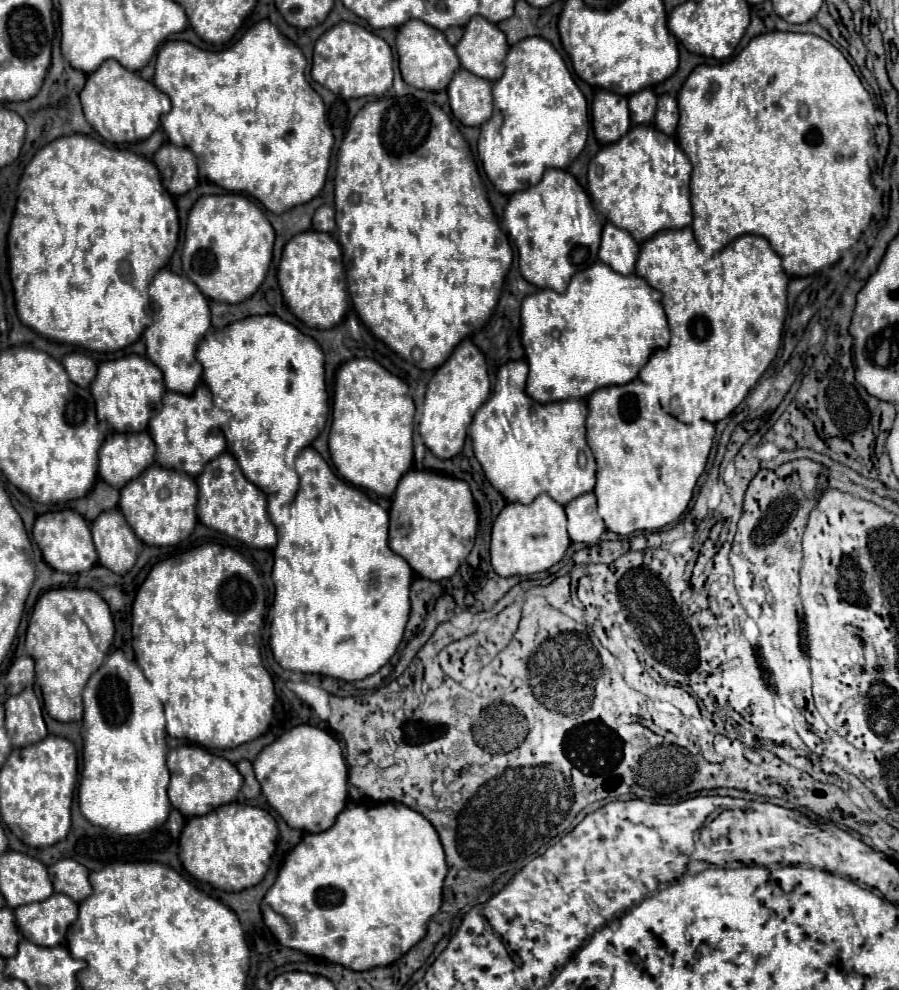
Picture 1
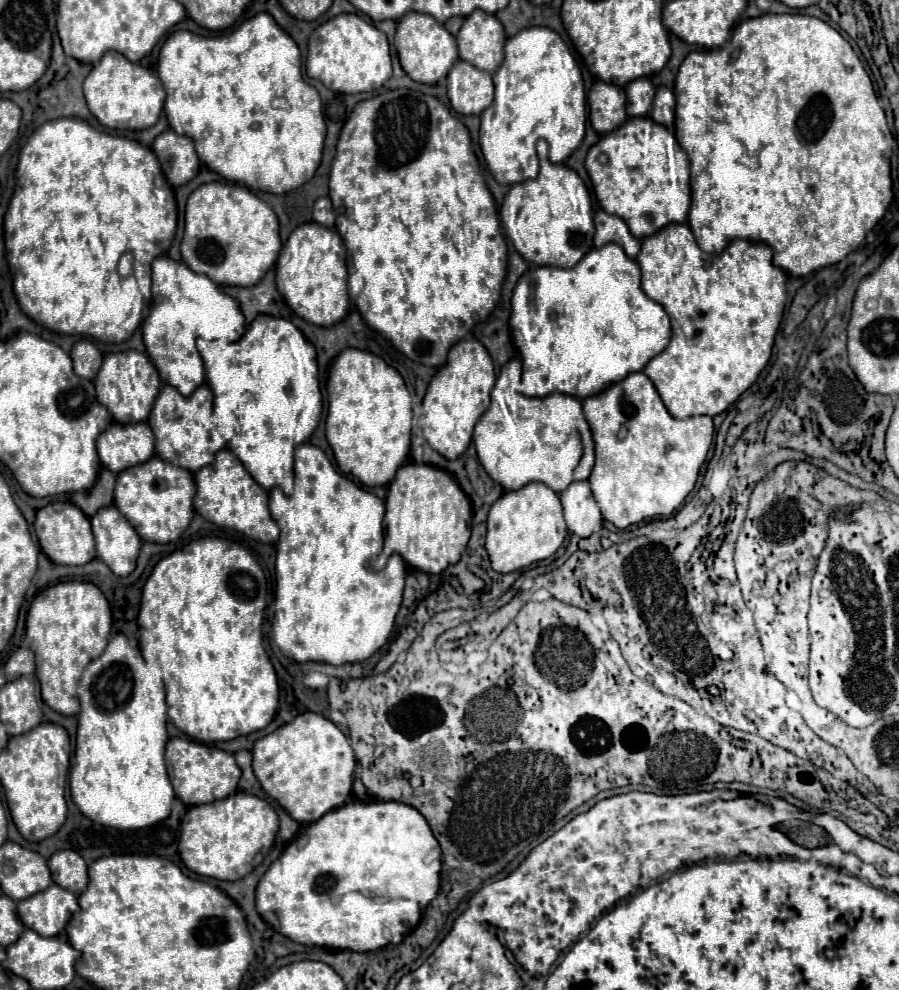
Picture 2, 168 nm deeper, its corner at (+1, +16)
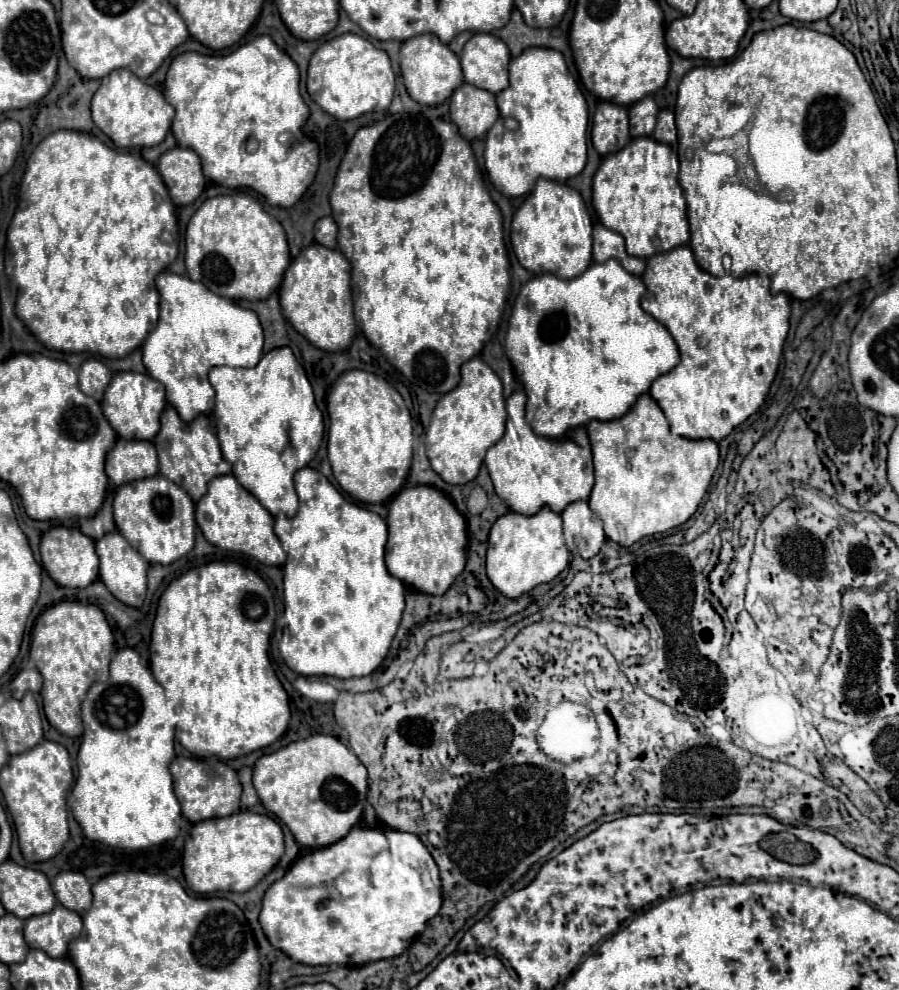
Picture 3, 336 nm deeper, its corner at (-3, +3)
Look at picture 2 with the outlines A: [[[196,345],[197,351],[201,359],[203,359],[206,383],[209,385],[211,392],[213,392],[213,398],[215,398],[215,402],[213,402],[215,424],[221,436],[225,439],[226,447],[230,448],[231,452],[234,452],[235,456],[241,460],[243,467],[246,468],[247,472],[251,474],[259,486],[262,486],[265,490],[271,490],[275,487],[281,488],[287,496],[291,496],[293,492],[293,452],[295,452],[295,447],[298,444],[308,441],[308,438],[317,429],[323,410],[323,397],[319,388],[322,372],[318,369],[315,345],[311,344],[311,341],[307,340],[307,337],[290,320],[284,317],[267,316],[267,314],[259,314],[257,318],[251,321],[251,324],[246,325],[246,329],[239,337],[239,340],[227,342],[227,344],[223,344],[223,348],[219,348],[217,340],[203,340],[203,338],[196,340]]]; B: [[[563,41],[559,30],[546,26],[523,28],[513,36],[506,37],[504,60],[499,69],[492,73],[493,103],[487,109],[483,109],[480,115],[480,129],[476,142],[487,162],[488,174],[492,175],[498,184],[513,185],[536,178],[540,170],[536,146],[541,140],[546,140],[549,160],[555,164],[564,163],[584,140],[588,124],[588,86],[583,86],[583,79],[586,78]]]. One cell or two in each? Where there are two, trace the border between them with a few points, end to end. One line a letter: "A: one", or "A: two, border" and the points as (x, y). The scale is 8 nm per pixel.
A: one
B: one

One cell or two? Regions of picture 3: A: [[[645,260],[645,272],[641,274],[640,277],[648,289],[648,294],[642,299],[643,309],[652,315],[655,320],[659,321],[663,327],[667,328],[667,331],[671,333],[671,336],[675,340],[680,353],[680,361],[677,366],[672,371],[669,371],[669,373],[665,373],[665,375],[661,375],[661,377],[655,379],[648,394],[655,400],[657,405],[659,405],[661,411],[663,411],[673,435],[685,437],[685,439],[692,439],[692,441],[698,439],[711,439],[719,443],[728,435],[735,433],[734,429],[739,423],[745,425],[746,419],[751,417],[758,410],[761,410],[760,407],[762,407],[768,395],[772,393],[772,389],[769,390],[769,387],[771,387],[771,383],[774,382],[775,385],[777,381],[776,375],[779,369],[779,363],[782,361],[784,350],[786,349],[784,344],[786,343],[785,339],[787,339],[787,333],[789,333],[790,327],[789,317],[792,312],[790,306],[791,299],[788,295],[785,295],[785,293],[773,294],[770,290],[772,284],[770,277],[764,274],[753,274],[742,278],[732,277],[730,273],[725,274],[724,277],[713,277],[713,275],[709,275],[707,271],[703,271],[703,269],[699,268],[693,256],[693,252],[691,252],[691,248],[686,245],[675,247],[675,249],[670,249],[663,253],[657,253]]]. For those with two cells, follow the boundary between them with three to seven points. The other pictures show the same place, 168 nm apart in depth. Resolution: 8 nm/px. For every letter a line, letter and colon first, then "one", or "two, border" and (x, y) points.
A: one

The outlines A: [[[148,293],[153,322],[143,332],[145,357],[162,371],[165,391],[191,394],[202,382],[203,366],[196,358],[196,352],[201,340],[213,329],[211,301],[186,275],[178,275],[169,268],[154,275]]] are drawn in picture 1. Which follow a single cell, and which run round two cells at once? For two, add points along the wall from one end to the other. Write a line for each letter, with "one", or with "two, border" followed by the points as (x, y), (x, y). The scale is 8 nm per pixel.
A: one

